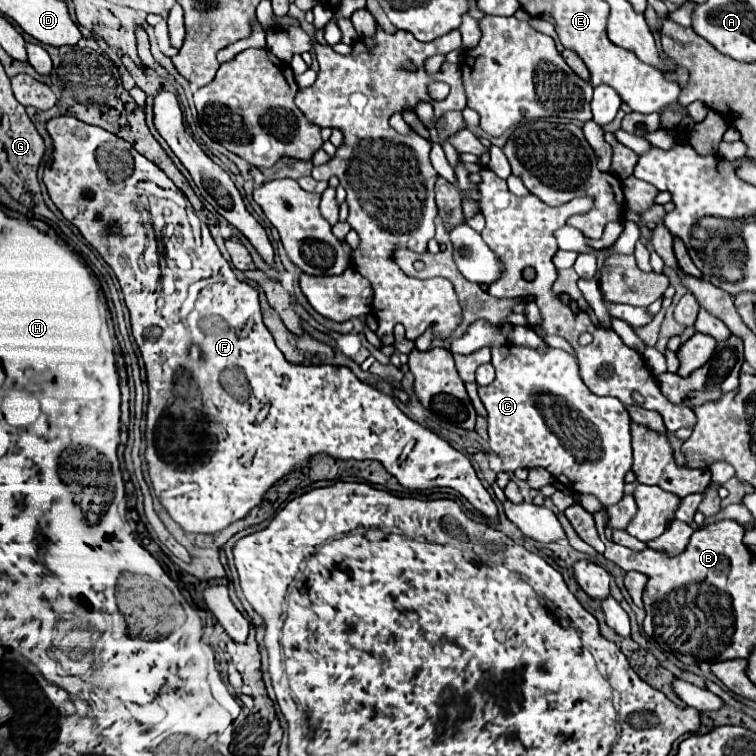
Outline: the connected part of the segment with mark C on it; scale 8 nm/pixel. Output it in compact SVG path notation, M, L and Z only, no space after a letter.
M513 343L491 347L491 365L497 377L491 385L479 387L479 399L487 409L489 447L503 461L503 471L517 467L547 469L559 483L573 487L577 493L595 495L605 507L615 505L623 497L625 473L631 471L631 429L629 413L615 397L593 395L579 377L579 367L573 355L563 349L531 349Z

